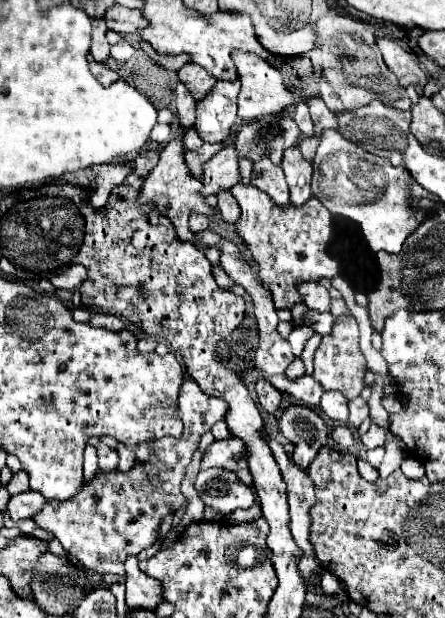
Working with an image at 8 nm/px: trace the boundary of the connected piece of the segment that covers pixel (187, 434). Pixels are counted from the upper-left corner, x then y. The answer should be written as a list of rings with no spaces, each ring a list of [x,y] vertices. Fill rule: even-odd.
[[[187,378],[179,394],[179,414],[185,426],[179,440],[165,436],[161,440],[143,442],[137,448],[135,466],[127,474],[117,470],[103,472],[103,476],[83,484],[79,494],[71,500],[63,504],[47,502],[43,512],[37,512],[33,520],[57,536],[65,552],[83,568],[99,574],[111,572],[125,576],[125,558],[149,548],[157,538],[159,520],[183,506],[185,496],[181,492],[181,482],[191,456],[197,450],[201,436],[209,432],[215,422],[223,420],[225,410],[227,404],[223,400],[207,396],[195,380]]]

